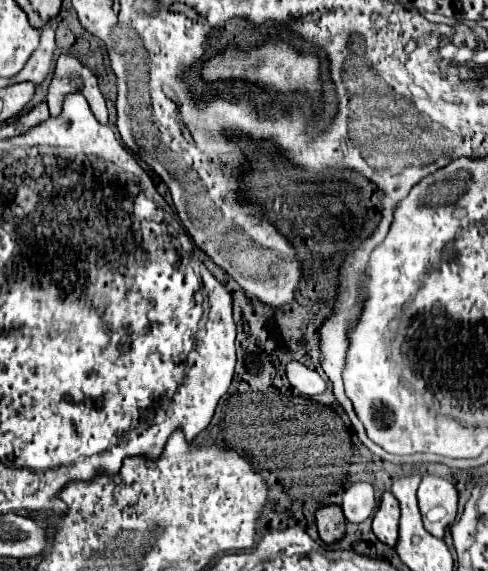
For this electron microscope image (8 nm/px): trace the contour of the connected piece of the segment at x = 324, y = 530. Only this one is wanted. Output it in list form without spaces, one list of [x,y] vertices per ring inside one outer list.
[[[324,506],[316,514],[318,534],[324,544],[334,544],[346,536],[346,518],[340,506]]]

